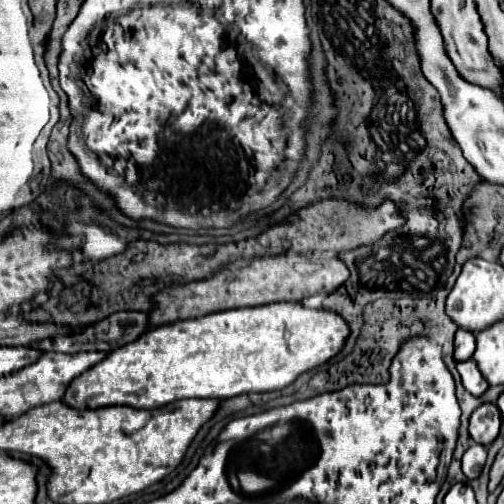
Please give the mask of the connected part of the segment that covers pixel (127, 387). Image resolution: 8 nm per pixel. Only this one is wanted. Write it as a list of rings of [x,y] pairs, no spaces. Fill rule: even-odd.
[[[271,303],[261,307],[243,307],[211,313],[197,319],[175,321],[147,329],[141,339],[117,347],[107,359],[99,361],[69,383],[63,403],[75,409],[99,409],[127,405],[133,409],[155,409],[179,399],[231,399],[243,393],[277,391],[291,385],[301,373],[329,361],[345,343],[349,327],[333,311],[303,309],[299,303]]]

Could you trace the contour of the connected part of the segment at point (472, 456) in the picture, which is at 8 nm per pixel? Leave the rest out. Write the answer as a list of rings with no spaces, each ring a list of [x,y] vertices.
[[[475,443],[471,445],[465,455],[463,455],[463,473],[467,475],[467,479],[477,479],[483,465],[485,465],[485,459],[487,459],[487,447]]]

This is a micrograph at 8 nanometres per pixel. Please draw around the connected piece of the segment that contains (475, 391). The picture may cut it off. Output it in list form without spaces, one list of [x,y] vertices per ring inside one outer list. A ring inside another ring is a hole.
[[[467,359],[467,361],[457,363],[457,371],[459,371],[461,379],[463,379],[465,389],[471,395],[477,397],[477,395],[483,395],[487,391],[489,383],[483,379],[483,375],[481,375],[481,371],[479,371],[479,367],[477,367],[477,363],[473,359]]]

